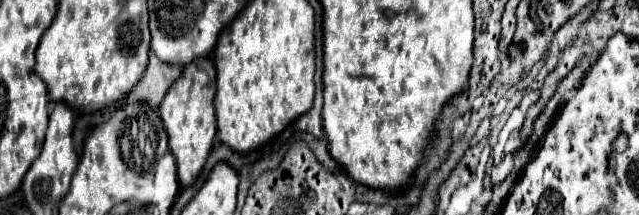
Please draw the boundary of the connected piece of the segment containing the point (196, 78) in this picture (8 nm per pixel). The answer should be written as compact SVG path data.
M196 61L196 65L188 65L184 69L184 77L172 85L160 103L160 117L164 129L168 133L168 145L178 163L178 181L182 187L194 185L198 179L214 137L216 137L216 113L214 113L214 95L216 95L216 69L212 61Z

